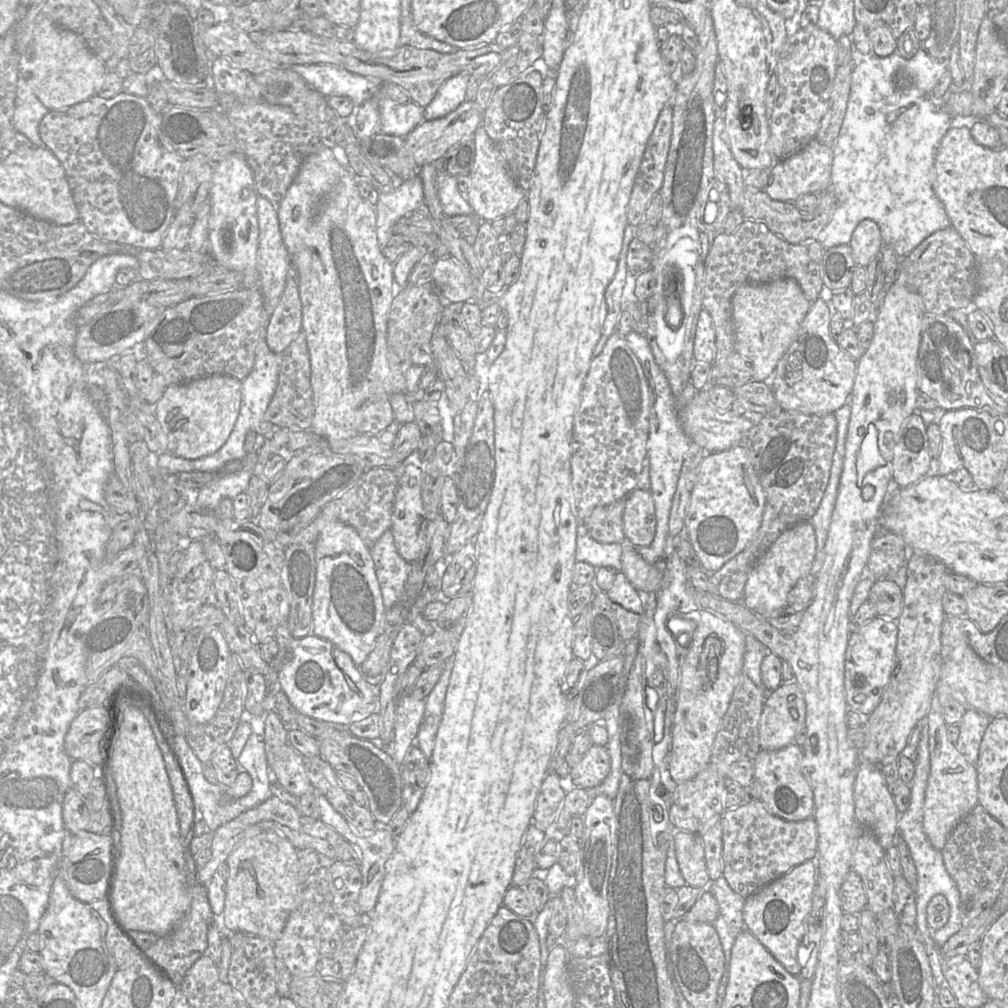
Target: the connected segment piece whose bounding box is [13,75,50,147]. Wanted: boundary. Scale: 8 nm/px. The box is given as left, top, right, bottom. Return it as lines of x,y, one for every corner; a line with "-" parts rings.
20,75
17,80
14,102
14,129
25,135
34,146
44,147
39,135
39,124
49,111

